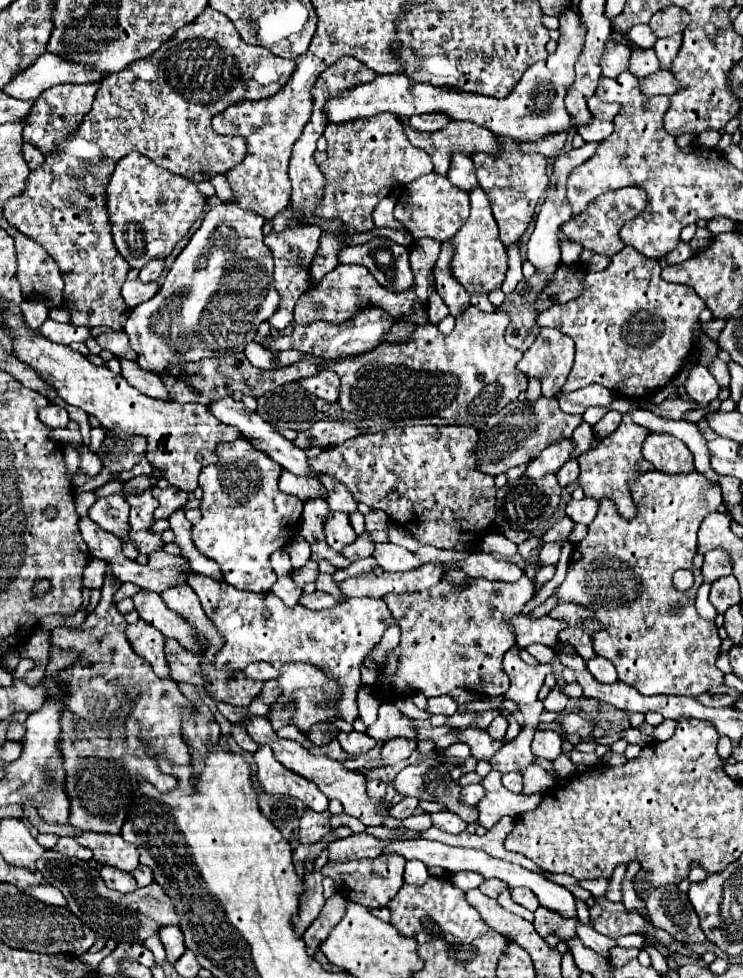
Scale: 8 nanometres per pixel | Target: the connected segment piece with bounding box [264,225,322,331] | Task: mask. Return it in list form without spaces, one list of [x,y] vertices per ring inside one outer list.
[[[300,225],[300,227],[294,227],[294,229],[286,229],[282,233],[270,233],[264,243],[270,247],[272,255],[274,255],[274,263],[276,263],[276,269],[274,269],[274,287],[280,295],[280,303],[278,303],[278,311],[270,317],[270,327],[282,331],[286,329],[290,323],[292,323],[292,311],[294,311],[294,305],[298,301],[298,297],[302,293],[308,291],[310,287],[310,263],[316,255],[316,249],[318,249],[318,239],[320,239],[320,233],[322,229],[318,225]]]

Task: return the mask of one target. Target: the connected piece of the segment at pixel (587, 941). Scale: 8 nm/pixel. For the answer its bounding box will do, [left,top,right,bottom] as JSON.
[576,923,616,955]

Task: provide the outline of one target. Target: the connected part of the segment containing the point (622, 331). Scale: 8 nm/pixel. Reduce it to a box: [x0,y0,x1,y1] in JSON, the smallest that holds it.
[538,245,704,399]

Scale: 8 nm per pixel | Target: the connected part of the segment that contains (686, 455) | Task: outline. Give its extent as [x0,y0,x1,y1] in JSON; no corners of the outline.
[642,433,694,473]

